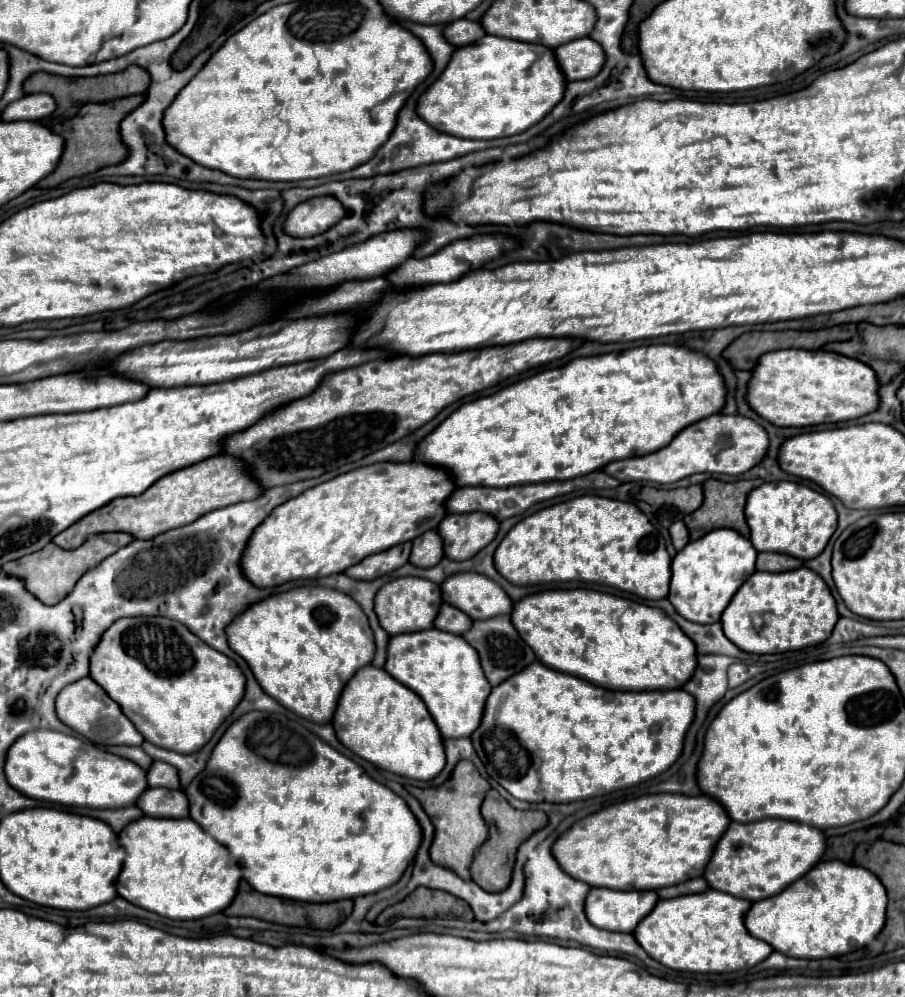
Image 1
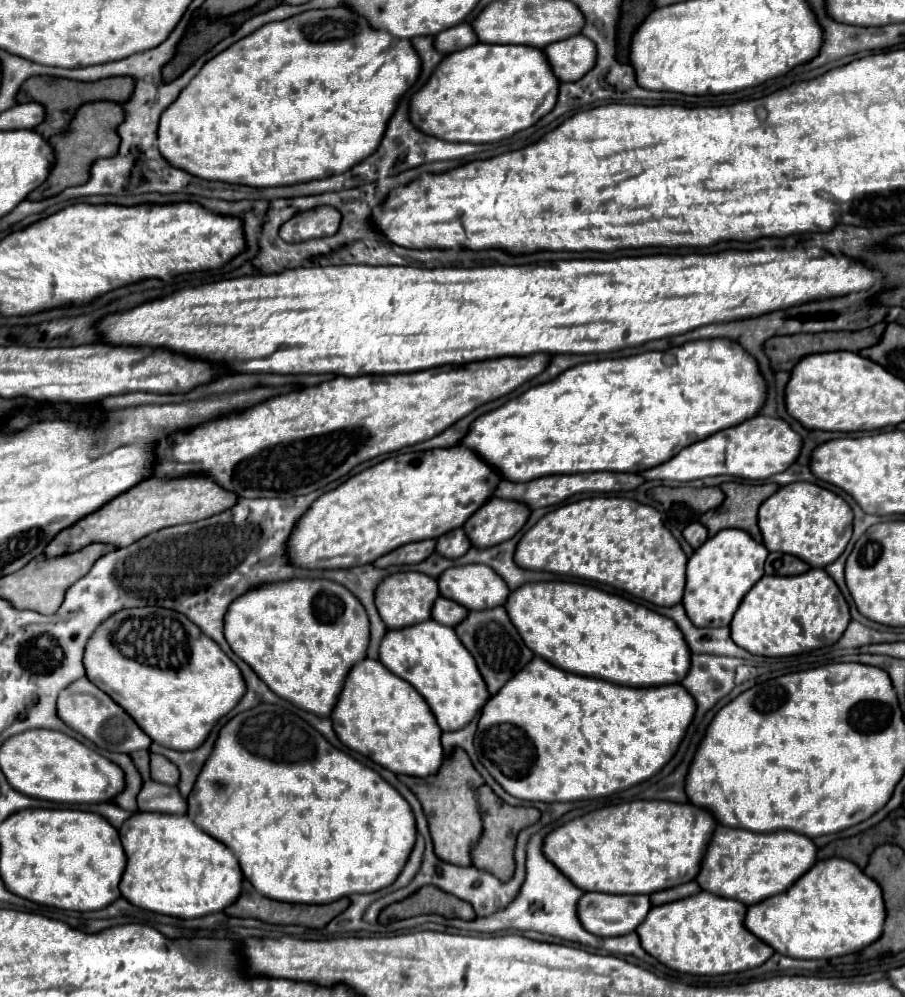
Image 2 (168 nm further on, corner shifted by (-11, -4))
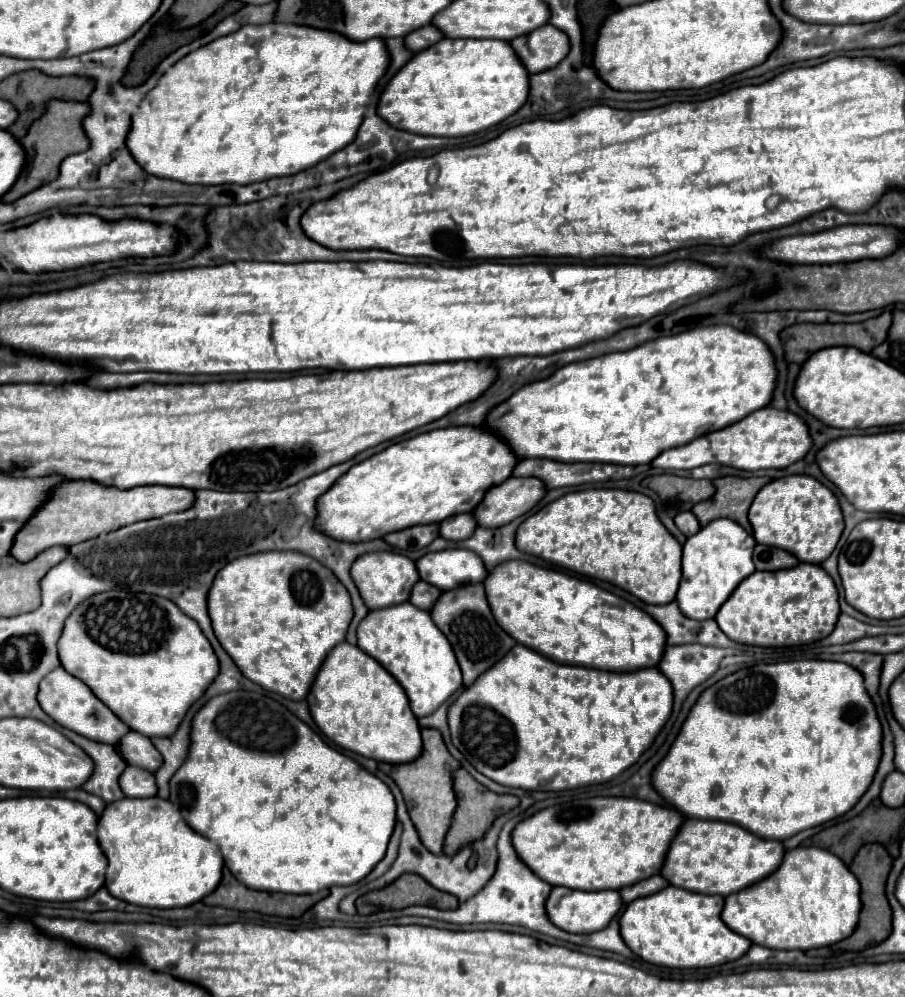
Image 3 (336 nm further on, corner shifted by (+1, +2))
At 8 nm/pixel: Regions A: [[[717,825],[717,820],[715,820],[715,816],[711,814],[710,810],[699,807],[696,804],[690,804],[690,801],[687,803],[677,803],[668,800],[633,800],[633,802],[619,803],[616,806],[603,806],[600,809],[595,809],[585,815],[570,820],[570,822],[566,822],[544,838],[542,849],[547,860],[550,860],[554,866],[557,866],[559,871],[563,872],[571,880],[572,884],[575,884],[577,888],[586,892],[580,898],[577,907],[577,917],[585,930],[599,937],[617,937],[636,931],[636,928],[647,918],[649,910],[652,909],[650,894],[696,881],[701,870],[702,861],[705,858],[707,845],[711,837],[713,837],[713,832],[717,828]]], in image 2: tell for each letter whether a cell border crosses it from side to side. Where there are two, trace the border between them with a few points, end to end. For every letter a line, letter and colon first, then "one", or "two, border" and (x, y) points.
A: two, border (586, 893), (588, 891), (603, 891), (606, 893), (649, 895)

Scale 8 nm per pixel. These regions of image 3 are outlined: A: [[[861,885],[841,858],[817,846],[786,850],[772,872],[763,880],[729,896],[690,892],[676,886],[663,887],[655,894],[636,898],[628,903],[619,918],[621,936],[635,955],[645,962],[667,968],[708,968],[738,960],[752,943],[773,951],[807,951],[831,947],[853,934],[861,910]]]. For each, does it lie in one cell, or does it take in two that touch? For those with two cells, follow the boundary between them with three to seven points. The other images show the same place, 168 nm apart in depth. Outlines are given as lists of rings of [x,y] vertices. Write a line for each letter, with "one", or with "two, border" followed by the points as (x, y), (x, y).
A: two, border (725, 897), (720, 912), (722, 921), (732, 931), (744, 935), (751, 943)

